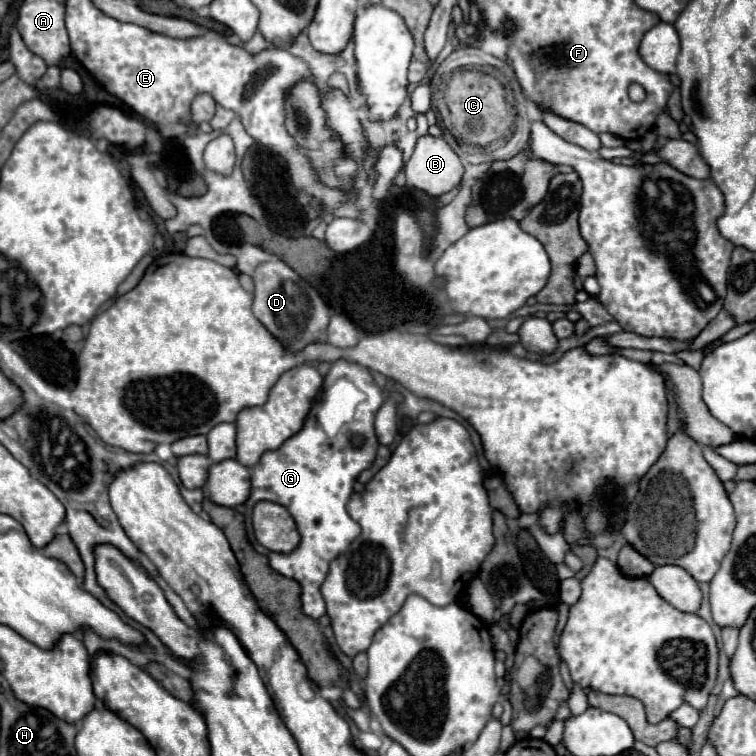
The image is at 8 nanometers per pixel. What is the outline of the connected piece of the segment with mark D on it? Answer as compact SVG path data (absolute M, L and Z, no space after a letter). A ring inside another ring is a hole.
M274 259L260 263L254 271L254 317L290 351L300 351L310 343L326 343L326 327L330 321L328 307L318 291L298 277L284 261Z

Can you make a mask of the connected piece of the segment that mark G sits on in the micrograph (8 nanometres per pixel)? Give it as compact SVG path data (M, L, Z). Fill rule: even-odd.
M340 359L332 365L330 373L324 379L324 385L332 385L340 377L350 379L360 391L366 393L366 401L360 403L360 411L356 411L354 421L344 425L336 437L326 437L324 429L314 419L308 419L310 429L316 429L316 435L304 435L304 427L302 427L302 431L290 437L280 449L264 453L252 469L252 477L250 477L252 493L244 503L246 531L252 545L256 543L256 539L250 533L252 531L250 513L252 513L252 505L256 505L258 501L274 501L278 505L284 505L292 513L292 517L296 517L296 525L302 537L296 551L288 555L280 555L262 549L262 555L268 557L268 563L274 571L300 583L302 611L312 619L318 619L326 613L324 599L320 595L320 585L328 573L328 563L332 561L332 557L338 557L338 553L342 553L346 545L352 543L354 537L360 535L360 525L356 525L356 521L352 521L352 517L348 515L346 503L352 493L356 477L364 469L368 469L376 457L378 441L374 435L374 415L384 403L384 393L376 385L376 381L372 379L366 367ZM356 435L364 439L360 447L352 447L350 443L352 437Z

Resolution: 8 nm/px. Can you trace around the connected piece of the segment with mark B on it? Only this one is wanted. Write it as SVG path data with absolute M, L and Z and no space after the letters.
M420 137L408 163L404 165L406 179L412 187L430 197L438 197L458 187L464 167L460 157L442 137Z

